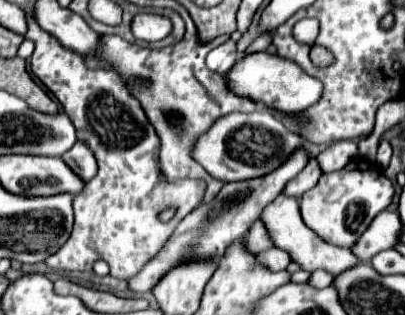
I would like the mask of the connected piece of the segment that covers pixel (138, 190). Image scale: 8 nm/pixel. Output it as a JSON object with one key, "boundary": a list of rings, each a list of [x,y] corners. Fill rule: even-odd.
{"boundary":[[[29,22],[29,32],[27,38],[35,42],[35,52],[31,58],[31,70],[33,74],[57,96],[61,102],[65,114],[71,118],[75,130],[77,130],[77,140],[85,142],[99,164],[97,176],[83,186],[79,194],[73,196],[73,210],[75,210],[75,224],[69,240],[63,244],[63,248],[49,256],[45,262],[47,266],[55,270],[93,270],[95,260],[105,260],[111,268],[111,276],[119,280],[129,280],[143,266],[163,248],[167,238],[173,234],[175,226],[191,212],[195,206],[201,202],[205,194],[205,182],[203,180],[179,180],[173,184],[167,184],[159,172],[159,136],[151,122],[147,120],[141,104],[137,98],[129,94],[129,90],[123,86],[121,78],[113,70],[89,70],[79,54],[73,50],[67,50],[61,46],[61,42],[41,30],[35,22]],[[165,206],[175,206],[177,214],[171,222],[161,222],[157,220],[157,214]]]}

